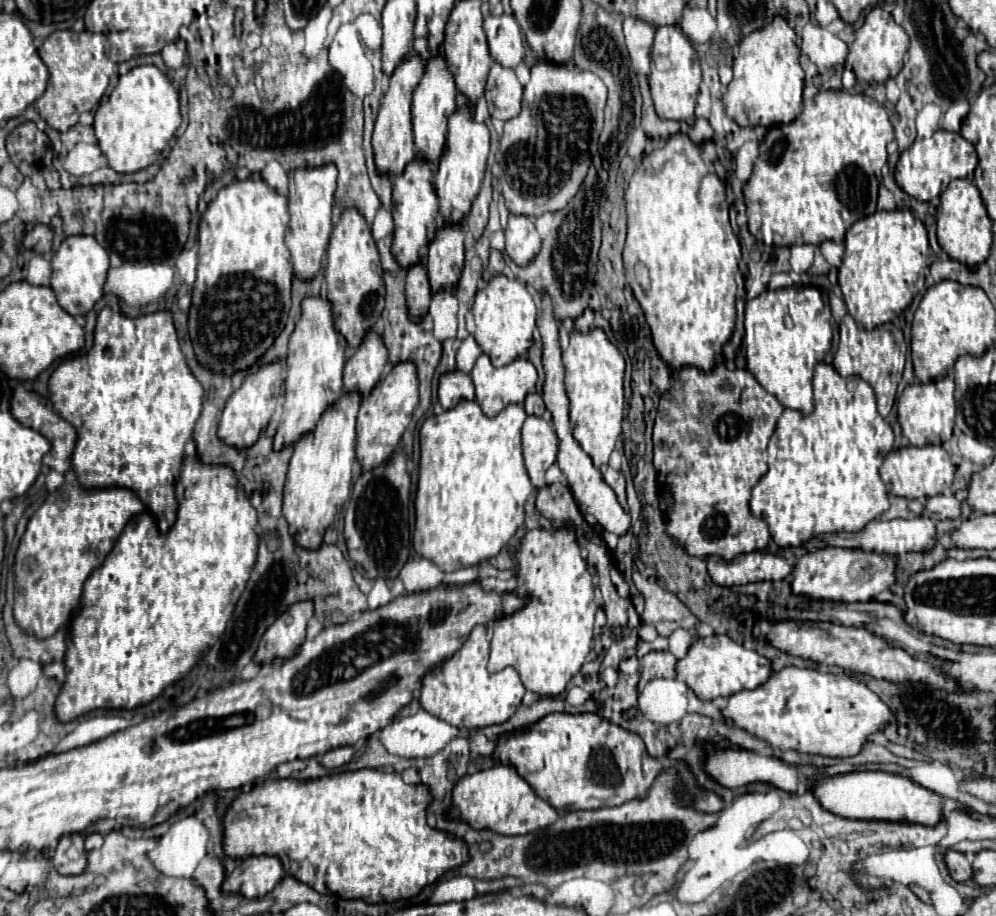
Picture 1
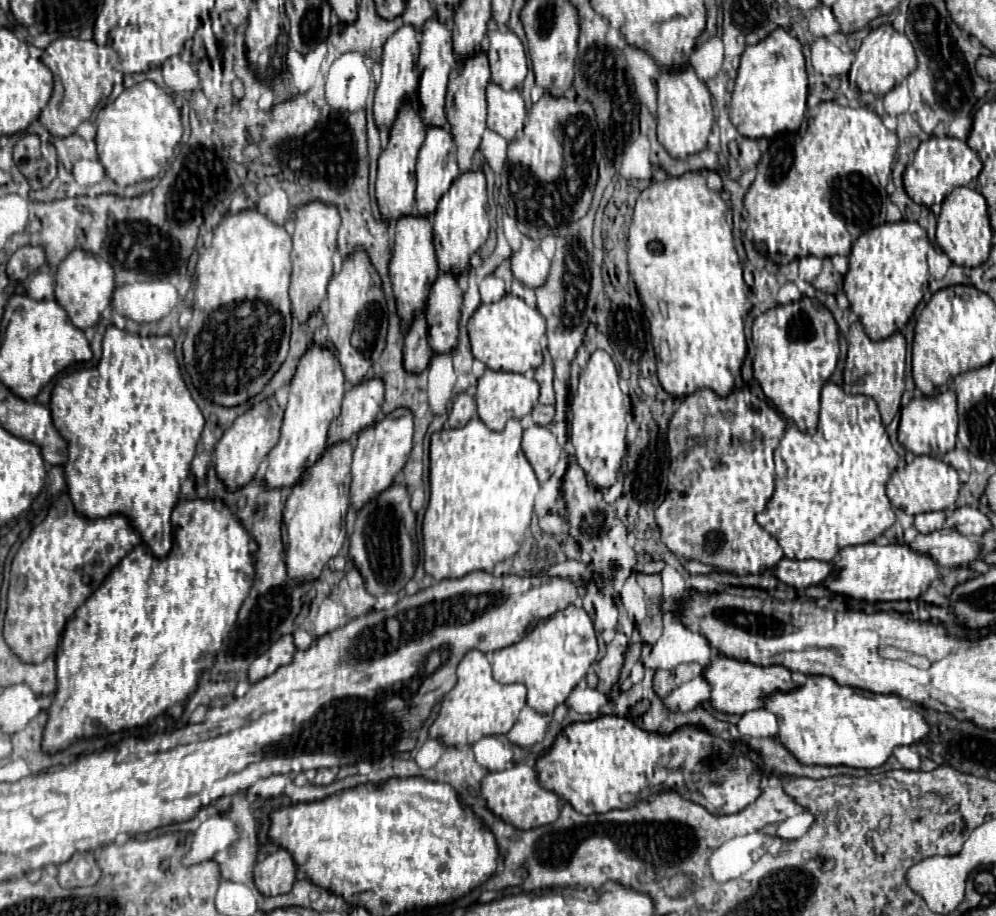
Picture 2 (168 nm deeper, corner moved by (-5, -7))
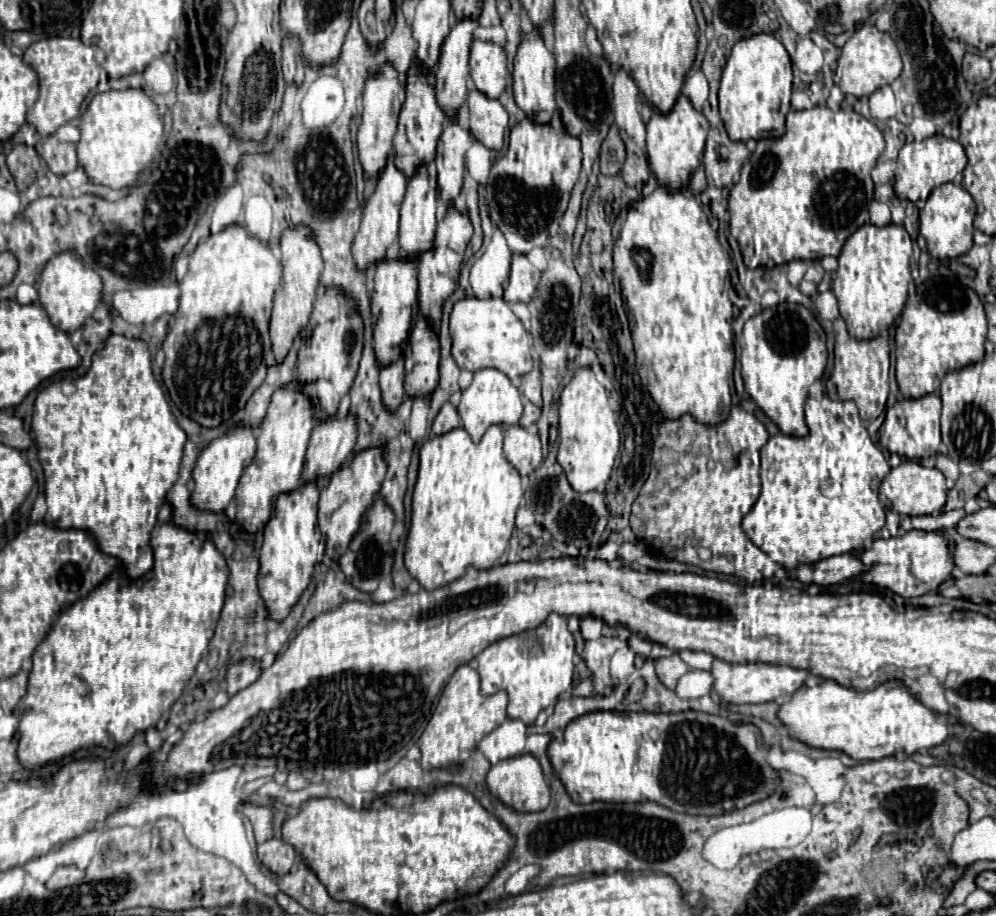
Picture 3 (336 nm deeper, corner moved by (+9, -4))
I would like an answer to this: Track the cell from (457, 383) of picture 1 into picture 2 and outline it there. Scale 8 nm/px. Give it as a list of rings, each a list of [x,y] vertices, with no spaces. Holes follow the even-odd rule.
[[[462,392],[454,398],[454,404],[452,404],[452,410],[448,414],[448,424],[450,428],[458,428],[458,426],[464,426],[470,418],[476,416],[476,400]]]

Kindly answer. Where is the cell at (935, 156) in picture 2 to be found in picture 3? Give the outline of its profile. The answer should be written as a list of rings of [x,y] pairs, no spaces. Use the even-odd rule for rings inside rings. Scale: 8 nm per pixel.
[[[934,135],[924,141],[906,143],[898,155],[898,175],[894,181],[894,191],[900,199],[908,199],[912,203],[926,201],[932,189],[954,181],[954,177],[964,171],[966,163],[968,159],[964,147],[954,139],[946,139],[944,135]]]

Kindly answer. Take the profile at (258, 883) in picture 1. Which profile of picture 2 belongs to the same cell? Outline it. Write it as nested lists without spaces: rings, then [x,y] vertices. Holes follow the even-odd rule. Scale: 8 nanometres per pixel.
[[[282,848],[254,866],[254,884],[262,896],[278,896],[290,892],[296,876],[296,864],[292,856]]]

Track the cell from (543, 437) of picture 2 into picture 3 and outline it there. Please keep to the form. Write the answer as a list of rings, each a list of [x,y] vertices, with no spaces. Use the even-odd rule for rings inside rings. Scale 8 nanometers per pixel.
[[[512,425],[504,431],[504,455],[520,475],[530,475],[542,463],[538,433]]]

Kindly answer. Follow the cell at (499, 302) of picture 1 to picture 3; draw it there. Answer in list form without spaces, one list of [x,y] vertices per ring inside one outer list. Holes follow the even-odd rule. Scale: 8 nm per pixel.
[[[460,299],[458,303],[454,303],[454,309],[450,313],[450,335],[452,357],[460,369],[474,373],[478,369],[492,367],[502,371],[510,379],[532,371],[528,331],[504,299]]]

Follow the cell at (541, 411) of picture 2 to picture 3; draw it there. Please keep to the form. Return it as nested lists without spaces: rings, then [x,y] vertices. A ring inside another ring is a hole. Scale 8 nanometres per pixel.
[[[524,401],[524,413],[520,417],[520,425],[522,427],[530,427],[530,425],[534,425],[538,421],[538,417],[540,417],[540,409],[534,403]]]

